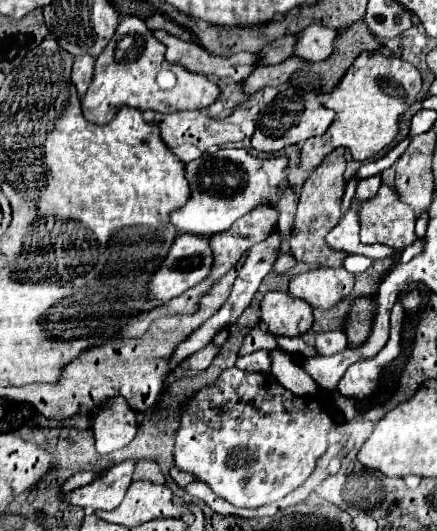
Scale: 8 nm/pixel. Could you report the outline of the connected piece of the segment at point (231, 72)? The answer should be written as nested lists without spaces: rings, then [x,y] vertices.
[[[154,32],[154,36],[156,36],[156,40],[166,44],[168,62],[176,62],[196,74],[230,78],[230,80],[242,84],[246,80],[246,76],[250,76],[260,66],[260,64],[256,64],[256,54],[250,54],[250,52],[238,52],[238,54],[224,58],[224,56],[208,54],[198,44],[184,42],[166,32]]]

